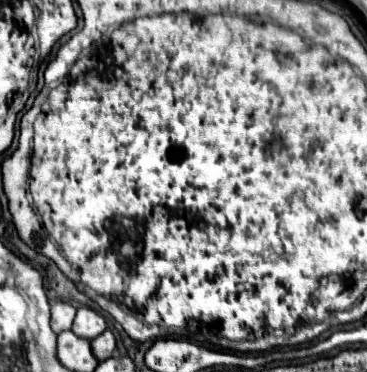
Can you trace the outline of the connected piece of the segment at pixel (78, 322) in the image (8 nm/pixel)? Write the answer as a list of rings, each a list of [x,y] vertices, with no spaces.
[[[80,307],[72,325],[72,331],[80,337],[86,339],[94,339],[98,337],[102,331],[106,329],[106,321],[102,315],[98,315],[96,311],[92,311],[90,307]]]

